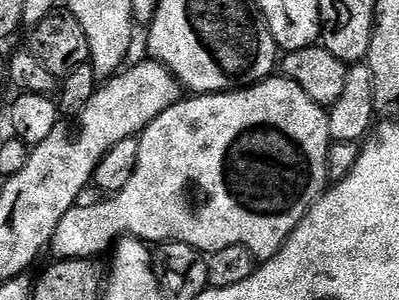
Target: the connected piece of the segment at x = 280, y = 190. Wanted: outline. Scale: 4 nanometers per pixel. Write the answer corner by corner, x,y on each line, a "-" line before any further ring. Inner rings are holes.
275,74
268,80
253,84
250,88
240,88
237,92
215,92
213,94
194,94
174,104
160,118
156,118
142,131
138,137
138,157
136,170
132,178
128,178
128,186
124,190
113,193
109,198
102,198
99,204
90,204
87,208
75,206
60,218
60,226
56,226
56,234
52,241
53,255
59,260
94,260
102,251
109,249
119,238
130,237
145,240
147,245
187,244
196,251
209,254
216,250
224,250
228,246
246,248
254,255
255,261
271,260
284,246
284,242
296,230
296,226
308,214
314,201
321,198
328,187
328,150
331,146
330,117
327,109
322,108
296,82
287,80
281,74

